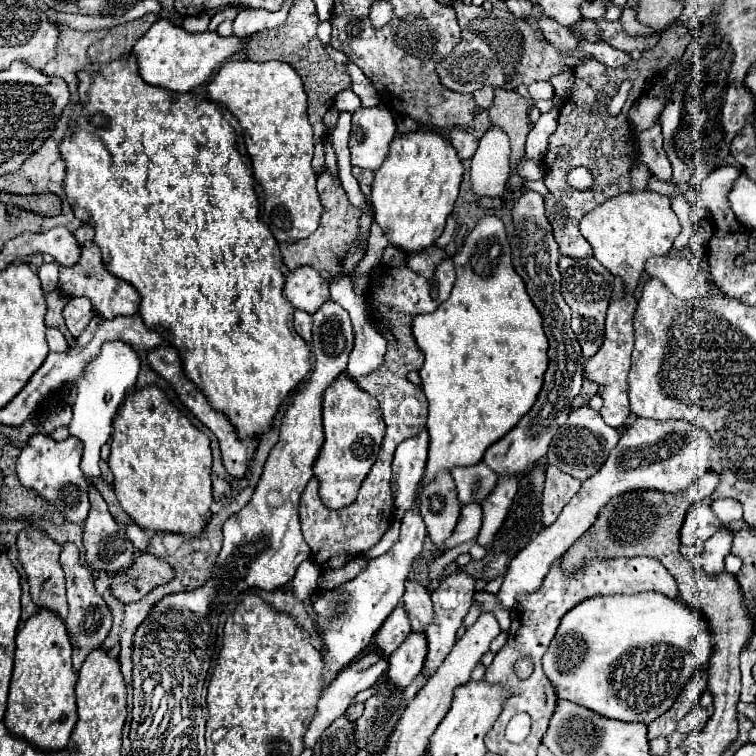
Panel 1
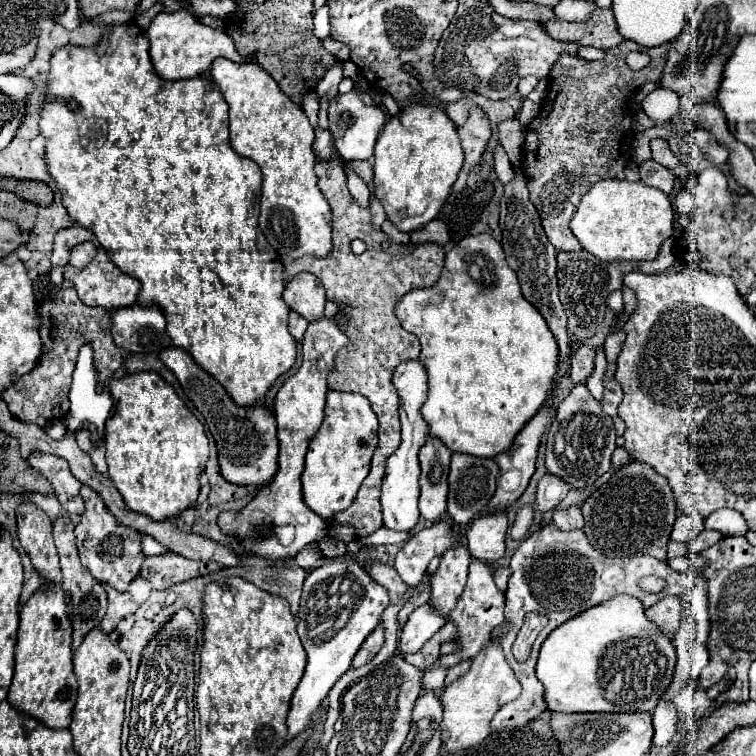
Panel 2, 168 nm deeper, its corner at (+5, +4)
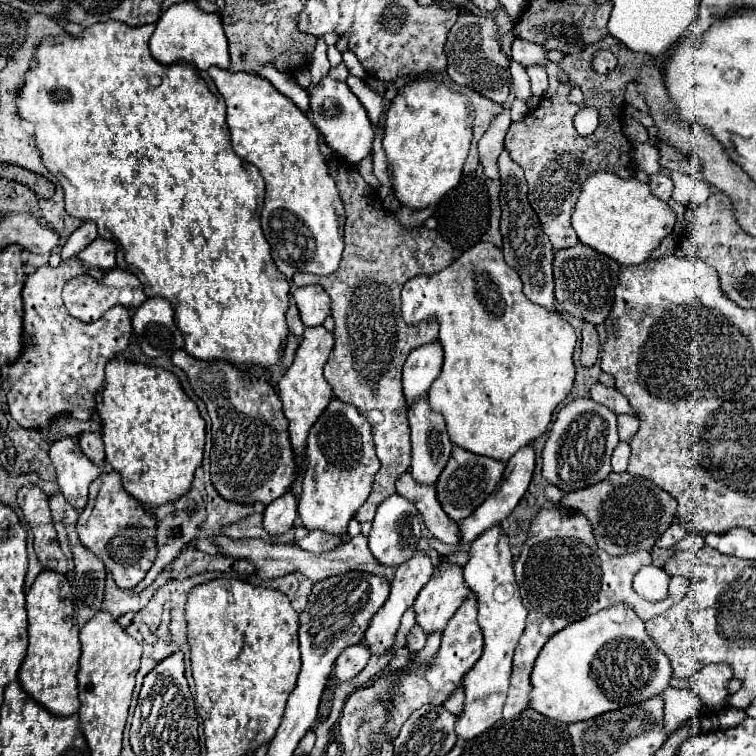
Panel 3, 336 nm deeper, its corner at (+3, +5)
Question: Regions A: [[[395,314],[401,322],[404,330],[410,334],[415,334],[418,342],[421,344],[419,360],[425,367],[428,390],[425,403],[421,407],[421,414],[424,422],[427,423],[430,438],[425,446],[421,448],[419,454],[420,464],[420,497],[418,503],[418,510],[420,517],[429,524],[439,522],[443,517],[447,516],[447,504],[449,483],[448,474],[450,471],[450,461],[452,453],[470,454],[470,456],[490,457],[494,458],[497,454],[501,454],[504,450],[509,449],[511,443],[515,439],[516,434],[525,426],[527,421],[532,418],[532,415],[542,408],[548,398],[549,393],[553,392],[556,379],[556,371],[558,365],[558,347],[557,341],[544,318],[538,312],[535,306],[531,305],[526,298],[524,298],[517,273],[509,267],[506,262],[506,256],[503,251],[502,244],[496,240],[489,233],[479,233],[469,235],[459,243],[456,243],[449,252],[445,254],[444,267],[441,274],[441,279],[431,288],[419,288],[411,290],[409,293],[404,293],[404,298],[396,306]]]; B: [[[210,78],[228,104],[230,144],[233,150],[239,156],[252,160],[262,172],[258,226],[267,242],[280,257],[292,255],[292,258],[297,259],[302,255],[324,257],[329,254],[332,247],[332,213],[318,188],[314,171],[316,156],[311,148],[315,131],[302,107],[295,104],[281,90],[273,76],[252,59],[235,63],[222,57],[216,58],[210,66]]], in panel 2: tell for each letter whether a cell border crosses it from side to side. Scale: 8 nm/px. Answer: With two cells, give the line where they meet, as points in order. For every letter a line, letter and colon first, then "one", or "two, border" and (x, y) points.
A: two, border (430, 437), (436, 437), (452, 452)
B: one

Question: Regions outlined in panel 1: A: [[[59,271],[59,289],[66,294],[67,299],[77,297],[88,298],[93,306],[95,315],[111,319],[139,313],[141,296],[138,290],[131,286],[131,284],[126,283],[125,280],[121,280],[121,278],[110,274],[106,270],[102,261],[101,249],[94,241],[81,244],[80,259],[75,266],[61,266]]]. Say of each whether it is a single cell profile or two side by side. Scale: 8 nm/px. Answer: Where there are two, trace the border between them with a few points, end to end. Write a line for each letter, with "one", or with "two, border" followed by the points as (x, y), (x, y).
A: one

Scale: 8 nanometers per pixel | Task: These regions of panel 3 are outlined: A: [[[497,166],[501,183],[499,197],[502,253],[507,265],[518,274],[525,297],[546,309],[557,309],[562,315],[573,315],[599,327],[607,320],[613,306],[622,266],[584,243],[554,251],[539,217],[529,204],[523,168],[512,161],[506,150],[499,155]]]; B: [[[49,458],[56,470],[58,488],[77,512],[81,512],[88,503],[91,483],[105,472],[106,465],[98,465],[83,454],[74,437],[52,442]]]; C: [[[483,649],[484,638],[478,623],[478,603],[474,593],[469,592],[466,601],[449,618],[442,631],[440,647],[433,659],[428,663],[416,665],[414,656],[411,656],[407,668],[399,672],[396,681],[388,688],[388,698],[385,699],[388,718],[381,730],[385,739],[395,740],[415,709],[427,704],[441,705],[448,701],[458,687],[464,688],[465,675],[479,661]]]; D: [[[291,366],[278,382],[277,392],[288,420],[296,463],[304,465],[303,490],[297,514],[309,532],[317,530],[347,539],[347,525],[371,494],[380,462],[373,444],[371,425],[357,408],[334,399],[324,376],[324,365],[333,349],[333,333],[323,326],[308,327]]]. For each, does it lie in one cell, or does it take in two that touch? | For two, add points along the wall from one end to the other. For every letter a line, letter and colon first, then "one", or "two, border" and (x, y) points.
A: two, border (554, 251), (551, 268), (553, 294), (557, 308)
B: one
C: one
D: two, border (333, 398), (308, 429), (303, 451), (303, 464)

